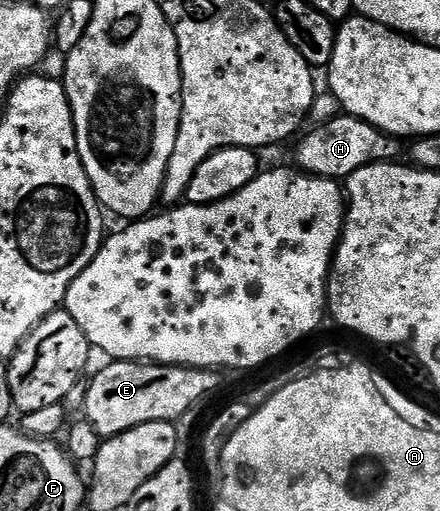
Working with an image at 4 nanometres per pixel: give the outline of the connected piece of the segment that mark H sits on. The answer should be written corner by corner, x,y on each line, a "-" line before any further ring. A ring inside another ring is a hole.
350,115
337,116
324,125
315,125
309,129
298,138
300,141
295,149
294,164
313,177
346,179
353,175
353,171
366,165
398,162
402,158
399,156
405,153
405,145
400,138
382,133
377,127

